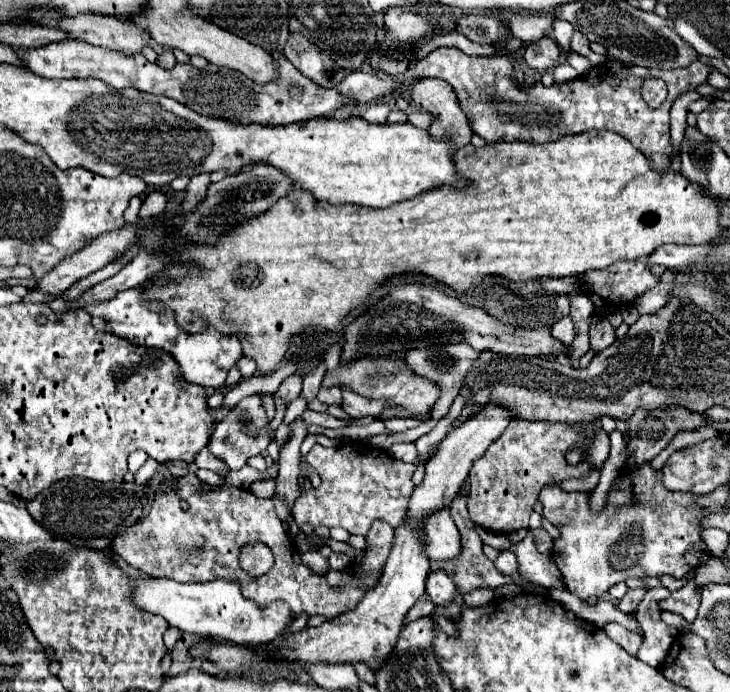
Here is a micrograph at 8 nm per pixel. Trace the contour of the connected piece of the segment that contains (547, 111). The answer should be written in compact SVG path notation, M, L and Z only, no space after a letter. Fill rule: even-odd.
M438 47L422 59L422 79L436 77L454 89L462 111L476 135L486 143L496 141L528 141L548 143L564 135L576 135L592 129L606 129L628 139L640 153L644 153L652 169L666 173L672 155L670 141L670 117L668 109L674 99L686 91L696 91L708 81L710 67L702 61L694 61L682 69L646 69L620 61L608 61L592 67L584 75L568 81L544 87L540 81L530 89L522 89L512 79L512 63L508 57L470 57L456 47ZM642 77L660 77L668 85L668 99L660 109L650 109L640 95Z

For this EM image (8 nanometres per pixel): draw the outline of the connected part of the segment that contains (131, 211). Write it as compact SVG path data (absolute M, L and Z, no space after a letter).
M134 197L134 201L132 201L132 205L126 209L126 213L124 213L124 219L126 219L126 223L130 225L130 223L140 223L140 219L138 219L138 211L140 211L140 197Z

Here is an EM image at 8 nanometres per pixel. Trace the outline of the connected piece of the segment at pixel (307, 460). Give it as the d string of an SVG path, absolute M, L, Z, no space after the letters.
M350 441L342 443L338 447L324 447L316 443L306 457L300 457L300 475L306 475L304 465L314 469L318 477L322 479L320 487L302 491L302 495L296 499L292 515L296 525L302 527L310 525L316 527L344 527L352 535L368 535L368 529L372 521L382 519L390 523L392 529L398 529L406 523L408 515L408 499L410 499L410 481L412 473L418 469L420 463L426 463L434 453L438 445L434 445L426 455L420 455L418 463L404 463L396 461L388 451L374 449L372 445L364 441Z

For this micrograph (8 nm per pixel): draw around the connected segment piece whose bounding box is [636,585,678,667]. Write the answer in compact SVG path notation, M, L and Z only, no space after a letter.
M656 587L656 589L648 589L644 599L640 601L638 605L638 611L636 611L636 619L642 627L642 645L636 653L636 657L652 667L660 667L666 653L668 653L668 647L672 645L678 629L666 625L662 619L660 619L660 609L658 609L658 601L668 597L670 591L666 587Z

